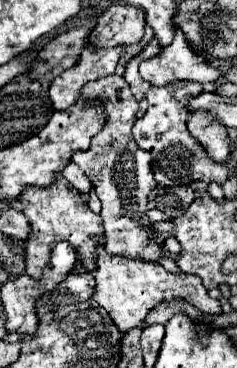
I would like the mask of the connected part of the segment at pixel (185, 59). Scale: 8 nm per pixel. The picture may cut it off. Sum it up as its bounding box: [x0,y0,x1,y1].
[140,30,220,86]

